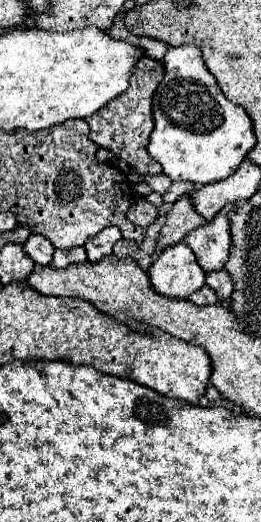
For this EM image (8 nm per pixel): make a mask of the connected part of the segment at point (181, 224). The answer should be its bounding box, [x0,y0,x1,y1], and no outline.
[158,195,204,249]

